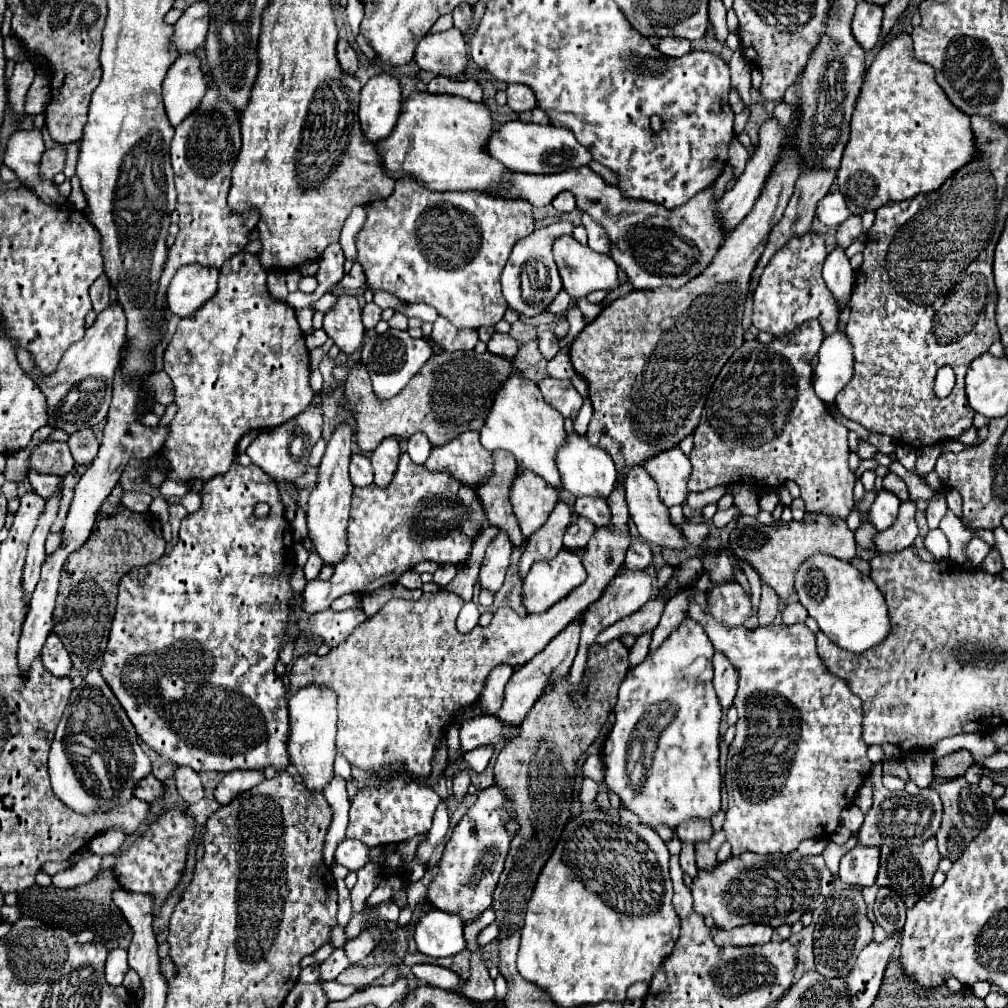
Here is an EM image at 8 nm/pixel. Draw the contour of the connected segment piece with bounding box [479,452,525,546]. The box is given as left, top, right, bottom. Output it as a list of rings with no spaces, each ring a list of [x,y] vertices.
[[[495,452],[493,460],[495,460],[493,478],[489,478],[489,482],[485,482],[485,486],[481,486],[479,498],[485,506],[487,522],[491,526],[507,532],[513,546],[521,546],[525,540],[517,526],[517,518],[513,518],[513,510],[511,510],[511,502],[509,502],[509,490],[513,486],[515,474],[517,474],[517,464],[515,464],[513,456],[507,452]]]

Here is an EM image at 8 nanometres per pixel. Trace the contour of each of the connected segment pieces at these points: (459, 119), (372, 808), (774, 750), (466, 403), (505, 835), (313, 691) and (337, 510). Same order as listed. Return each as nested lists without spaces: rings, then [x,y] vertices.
[[[415,90],[403,102],[393,132],[379,140],[375,148],[387,172],[409,174],[429,190],[487,192],[501,184],[505,172],[501,162],[493,162],[493,158],[481,150],[481,142],[485,142],[493,130],[491,112],[485,104],[469,102],[461,96]]]
[[[399,770],[381,780],[379,784],[365,786],[355,794],[355,798],[351,800],[345,838],[357,838],[369,848],[407,842],[415,834],[427,832],[431,828],[431,820],[439,802],[441,798],[433,788],[411,780],[411,774]]]
[[[697,592],[689,596],[689,618],[695,618],[697,622],[701,622],[705,626],[705,632],[709,636],[709,640],[713,642],[717,652],[723,652],[733,666],[737,666],[739,672],[739,690],[735,694],[735,708],[739,712],[739,720],[737,720],[737,734],[733,738],[733,742],[729,744],[729,756],[727,756],[727,768],[725,768],[725,776],[723,776],[723,784],[727,790],[727,810],[725,810],[725,822],[723,822],[723,830],[727,836],[727,842],[731,844],[731,852],[733,854],[743,854],[743,852],[755,852],[755,854],[773,854],[773,852],[793,852],[797,850],[799,842],[809,840],[809,838],[827,838],[831,836],[837,826],[839,826],[839,814],[845,806],[849,806],[853,802],[853,796],[857,794],[857,788],[865,782],[865,778],[869,776],[873,764],[867,758],[867,744],[861,736],[861,700],[857,696],[851,694],[847,682],[843,682],[841,678],[829,674],[825,670],[825,664],[821,662],[817,650],[815,650],[815,634],[805,626],[805,624],[795,624],[795,626],[785,626],[785,624],[773,624],[767,628],[757,628],[757,630],[747,630],[745,626],[727,626],[721,624],[713,618],[713,614],[709,612],[709,592]]]
[[[471,350],[455,352],[455,356],[451,352],[441,352],[431,356],[397,396],[393,396],[391,400],[379,400],[373,394],[365,364],[359,362],[349,372],[341,406],[345,406],[347,402],[355,414],[357,442],[363,452],[373,452],[377,444],[387,436],[403,440],[417,432],[423,432],[429,438],[431,446],[439,446],[465,430],[479,430],[483,426],[483,418],[489,412],[495,394],[495,386],[501,386],[501,382],[511,372],[511,360],[497,358],[489,352],[477,354],[475,350]]]
[[[493,784],[479,792],[477,802],[455,826],[443,850],[439,872],[435,874],[427,890],[427,900],[431,906],[447,914],[457,914],[463,924],[479,918],[487,908],[491,908],[493,890],[503,872],[509,844],[519,832],[519,822],[517,818],[513,818],[513,812],[509,808],[511,802],[507,802],[501,786]]]
[[[309,684],[299,688],[289,696],[289,716],[291,716],[291,738],[289,754],[291,764],[299,770],[303,782],[309,790],[323,790],[333,778],[335,760],[335,730],[337,730],[337,696],[331,688]]]
[[[341,424],[327,442],[325,456],[319,464],[319,480],[307,504],[307,534],[315,544],[315,552],[321,556],[323,564],[327,566],[335,566],[347,554],[345,532],[347,532],[347,518],[353,494],[353,484],[349,480],[349,460],[351,460],[351,430],[347,424]]]

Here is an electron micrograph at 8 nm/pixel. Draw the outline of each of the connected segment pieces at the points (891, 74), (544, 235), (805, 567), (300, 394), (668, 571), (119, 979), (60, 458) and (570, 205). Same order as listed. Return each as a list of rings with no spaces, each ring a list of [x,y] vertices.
[[[901,32],[879,50],[865,74],[857,110],[851,120],[851,138],[843,152],[837,176],[839,192],[843,194],[849,212],[855,216],[863,216],[867,210],[875,212],[887,202],[901,202],[917,194],[935,192],[955,170],[961,170],[975,158],[977,146],[973,142],[975,136],[969,116],[949,102],[941,86],[935,82],[933,68],[915,58],[911,36]]]
[[[561,220],[557,224],[535,230],[533,234],[529,234],[527,238],[519,240],[513,246],[511,256],[509,256],[509,260],[507,260],[507,264],[505,264],[503,272],[501,272],[503,296],[505,296],[507,304],[509,304],[509,308],[513,308],[515,312],[525,314],[525,316],[537,316],[537,314],[547,310],[549,302],[563,288],[557,266],[555,266],[555,260],[553,260],[553,254],[551,254],[551,246],[553,246],[553,240],[557,236],[571,234],[571,232],[573,232],[573,224],[569,220]]]
[[[827,554],[809,556],[795,572],[795,592],[799,596],[799,602],[807,608],[809,616],[819,624],[819,630],[843,650],[861,654],[863,650],[869,650],[877,642],[885,640],[889,634],[889,612],[887,612],[887,602],[885,602],[883,594],[879,592],[877,584],[869,576],[861,574],[849,562],[843,562],[843,560],[827,556]]]
[[[241,252],[235,254],[233,258],[229,258],[225,262],[225,266],[221,266],[219,270],[219,290],[217,294],[205,304],[201,306],[201,310],[197,310],[197,314],[191,314],[189,318],[183,318],[177,326],[175,336],[171,338],[167,350],[165,350],[165,372],[171,376],[173,384],[175,384],[175,404],[179,406],[177,416],[171,422],[171,432],[169,438],[165,440],[165,446],[161,448],[161,456],[167,460],[169,464],[169,478],[181,478],[181,480],[209,480],[213,478],[213,474],[225,474],[225,470],[229,470],[229,466],[235,460],[235,446],[239,442],[239,438],[251,430],[251,428],[273,428],[279,426],[283,422],[287,422],[289,418],[301,414],[311,398],[313,398],[313,390],[309,386],[309,350],[305,346],[305,334],[301,332],[297,318],[295,318],[295,310],[281,300],[275,300],[269,290],[267,290],[267,270],[261,266],[259,258],[255,254],[249,252]]]
[[[670,564],[664,565],[661,570],[657,573],[657,587],[658,593],[665,587],[668,580],[674,575],[676,568]]]
[[[121,948],[111,950],[107,956],[107,964],[105,964],[105,980],[111,986],[121,986],[127,970],[129,970],[127,950],[121,950]]]
[[[41,442],[29,460],[29,468],[41,472],[41,474],[55,474],[55,476],[65,476],[73,470],[75,460],[69,452],[67,442]]]
[[[561,192],[561,194],[557,194],[555,198],[553,198],[553,202],[551,202],[553,206],[555,206],[555,210],[557,212],[573,212],[575,210],[575,196],[571,194],[571,192]]]

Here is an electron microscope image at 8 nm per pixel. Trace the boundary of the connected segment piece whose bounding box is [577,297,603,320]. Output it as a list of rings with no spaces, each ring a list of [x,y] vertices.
[[[585,297],[578,299],[577,305],[583,316],[590,320],[594,320],[603,309],[601,304],[592,304]]]

